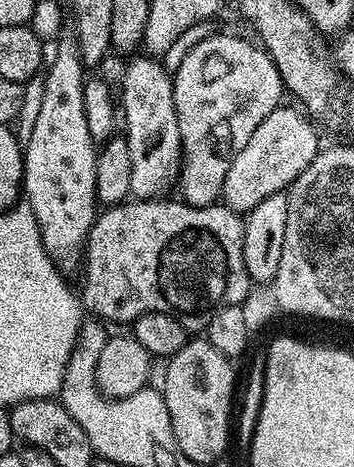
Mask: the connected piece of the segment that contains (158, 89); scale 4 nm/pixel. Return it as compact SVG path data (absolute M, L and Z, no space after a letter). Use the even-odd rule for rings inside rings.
M138 55L126 66L126 74L120 86L120 117L126 120L124 140L128 143L128 155L132 159L131 194L138 199L158 199L170 189L170 184L180 177L182 163L182 140L180 139L180 123L176 119L176 103L174 102L174 78L171 70L162 66L161 60L149 55Z

